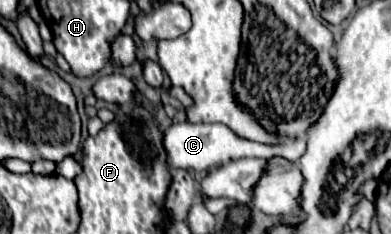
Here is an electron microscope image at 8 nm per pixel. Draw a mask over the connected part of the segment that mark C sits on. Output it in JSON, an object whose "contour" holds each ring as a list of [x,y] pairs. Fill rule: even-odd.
{"contour":[[[180,122],[172,124],[166,130],[164,146],[170,158],[170,168],[194,168],[194,170],[206,170],[212,166],[226,164],[230,160],[238,158],[284,158],[288,162],[298,162],[302,154],[306,152],[306,138],[296,138],[294,142],[284,142],[284,144],[262,144],[254,140],[240,138],[234,134],[228,126],[224,124],[192,124],[192,122]]]}

